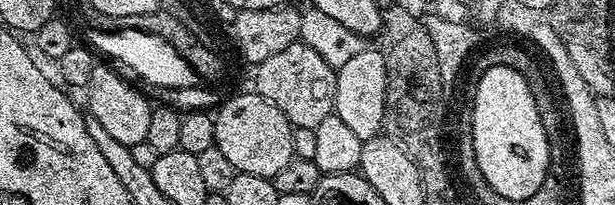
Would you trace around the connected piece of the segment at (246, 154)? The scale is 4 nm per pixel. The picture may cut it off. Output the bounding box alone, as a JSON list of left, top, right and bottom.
[214,91,294,179]

